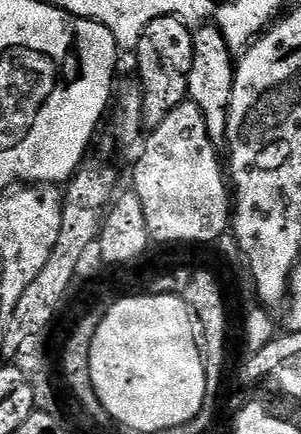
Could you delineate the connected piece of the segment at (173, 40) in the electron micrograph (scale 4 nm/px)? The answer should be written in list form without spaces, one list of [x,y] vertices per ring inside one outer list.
[[[157,16],[148,26],[144,26],[144,34],[136,49],[138,56],[137,83],[142,89],[141,123],[147,129],[160,126],[164,118],[187,99],[188,70],[192,70],[192,38],[191,25],[177,16]]]

